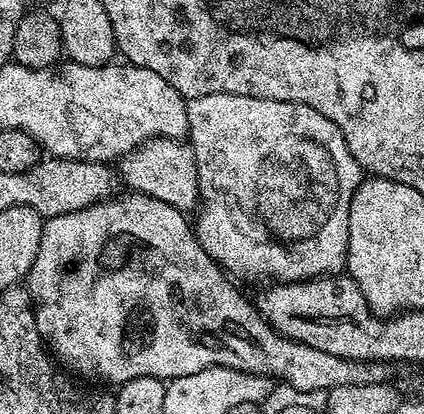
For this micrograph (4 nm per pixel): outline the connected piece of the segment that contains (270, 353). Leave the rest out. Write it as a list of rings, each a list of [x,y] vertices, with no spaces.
[[[129,191],[126,194],[126,197],[117,195],[108,201],[100,201],[98,205],[92,205],[83,211],[71,211],[67,215],[48,218],[41,227],[39,255],[35,255],[35,263],[27,278],[33,314],[37,320],[37,330],[42,341],[58,358],[61,356],[75,372],[82,373],[85,377],[94,377],[97,381],[110,381],[113,387],[120,387],[126,381],[136,377],[160,377],[162,379],[186,377],[218,365],[224,369],[238,369],[244,373],[254,373],[260,377],[271,377],[278,382],[287,380],[294,373],[295,376],[291,379],[292,387],[295,389],[307,388],[311,393],[315,392],[316,389],[328,391],[340,385],[371,385],[378,380],[378,366],[376,364],[368,361],[348,361],[339,355],[327,355],[323,351],[315,351],[315,347],[307,347],[303,343],[291,340],[290,337],[276,333],[273,326],[258,313],[256,304],[250,298],[248,301],[228,281],[230,278],[227,276],[226,270],[211,260],[207,251],[203,251],[203,247],[197,241],[197,235],[190,218],[188,221],[185,218],[188,216],[182,210],[142,193]]]

